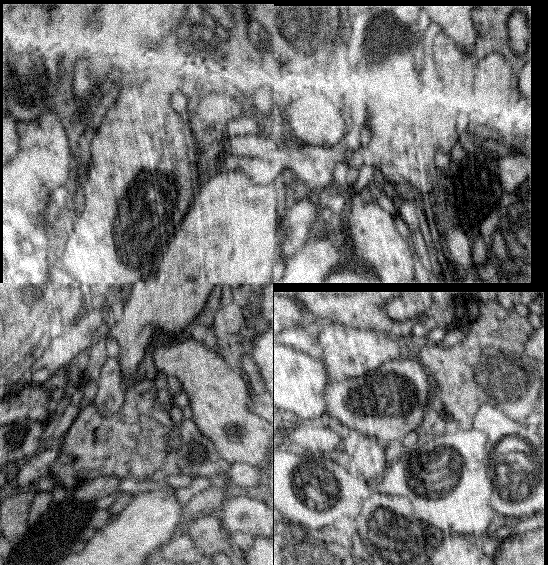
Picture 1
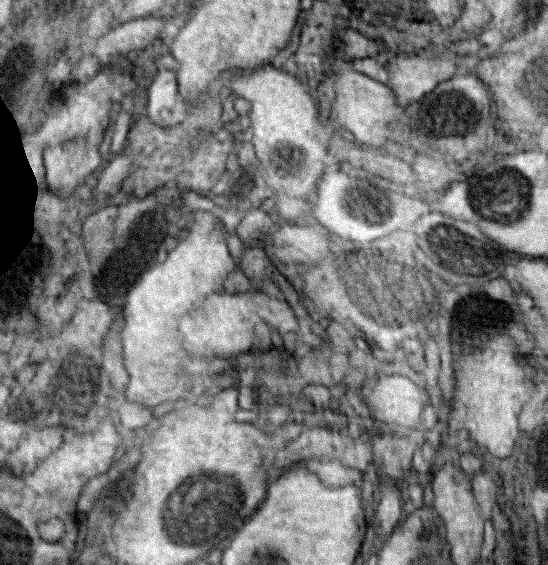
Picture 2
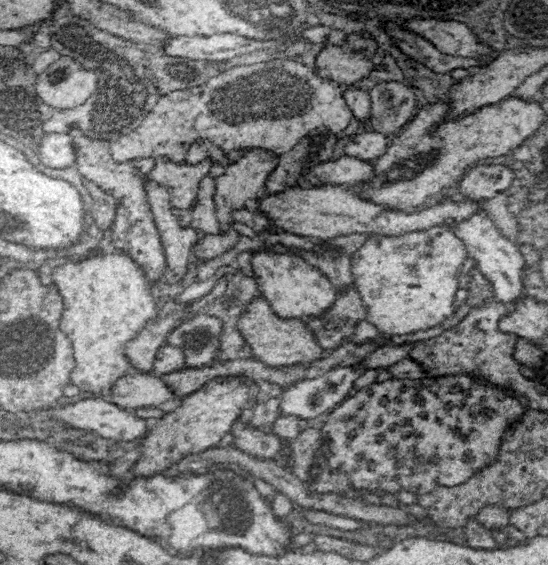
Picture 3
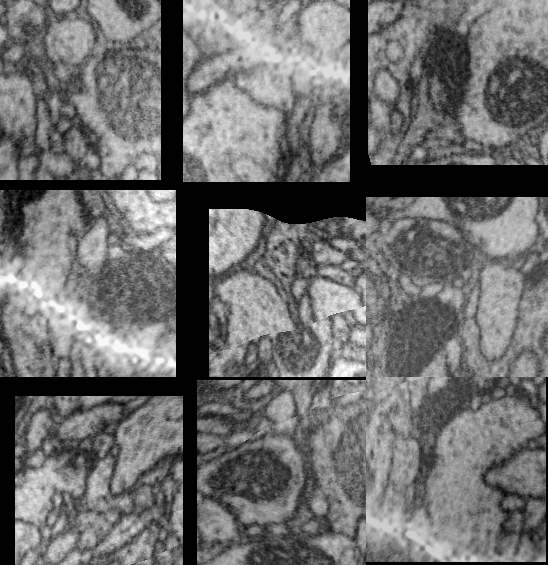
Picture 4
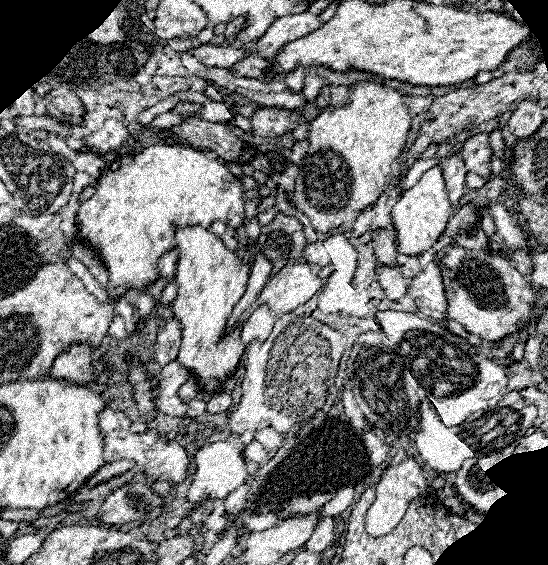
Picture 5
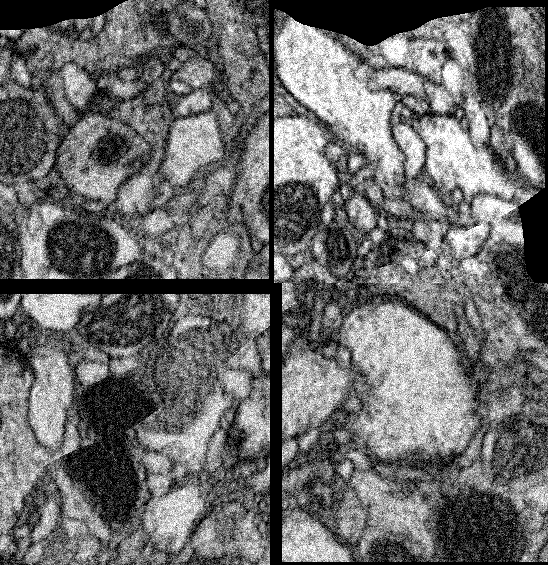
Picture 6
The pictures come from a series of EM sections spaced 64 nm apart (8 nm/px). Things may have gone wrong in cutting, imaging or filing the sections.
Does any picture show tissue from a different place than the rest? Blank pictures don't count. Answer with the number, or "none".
3

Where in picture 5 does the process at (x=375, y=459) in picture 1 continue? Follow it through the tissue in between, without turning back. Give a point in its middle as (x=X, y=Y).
(x=426, y=291)

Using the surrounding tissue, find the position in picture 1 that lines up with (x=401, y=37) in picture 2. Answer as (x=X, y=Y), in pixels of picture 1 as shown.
(x=337, y=304)

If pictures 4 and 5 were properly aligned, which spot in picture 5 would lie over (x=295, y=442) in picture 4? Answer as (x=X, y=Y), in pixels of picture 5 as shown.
(x=524, y=282)

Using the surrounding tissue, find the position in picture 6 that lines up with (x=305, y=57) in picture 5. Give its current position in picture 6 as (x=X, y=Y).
(x=379, y=150)

